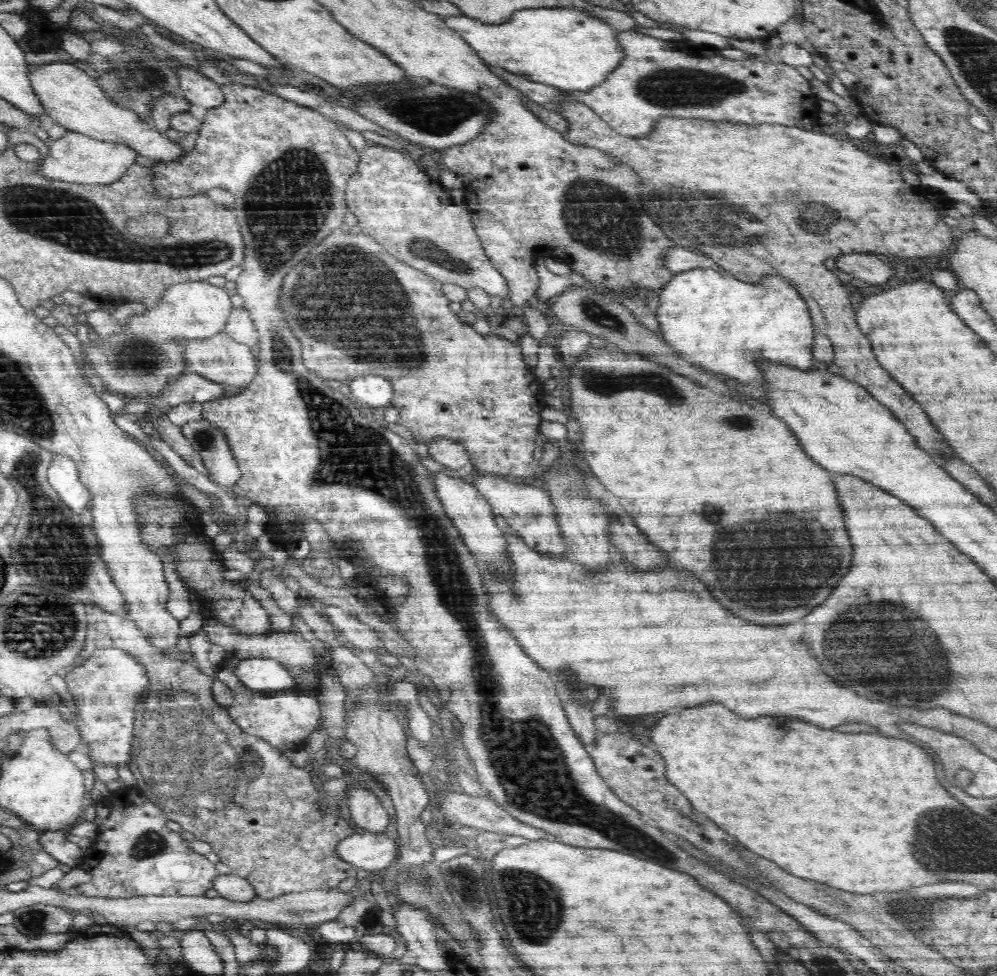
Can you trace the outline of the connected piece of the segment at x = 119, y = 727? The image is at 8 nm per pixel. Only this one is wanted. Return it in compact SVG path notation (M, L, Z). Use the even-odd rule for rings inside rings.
M98 648L80 668L66 674L67 688L80 708L77 734L88 747L88 757L100 765L124 766L130 762L135 736L136 708L146 693L150 677L147 668L130 653L114 648Z

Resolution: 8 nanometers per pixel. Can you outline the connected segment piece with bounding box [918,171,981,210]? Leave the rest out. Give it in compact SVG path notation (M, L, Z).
M936 172L933 175L918 173L921 184L932 187L935 191L940 191L942 195L954 200L954 202L966 202L970 206L981 210L980 198L959 180L956 180L944 173Z

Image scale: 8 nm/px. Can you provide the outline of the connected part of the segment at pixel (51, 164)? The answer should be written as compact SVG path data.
M72 131L48 142L48 145L49 151L41 162L44 175L52 180L64 180L76 184L110 184L124 176L138 155L134 147L127 143L96 140L95 137Z

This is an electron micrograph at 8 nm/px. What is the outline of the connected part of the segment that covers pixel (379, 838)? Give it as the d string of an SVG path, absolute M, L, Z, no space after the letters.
M357 832L342 840L333 850L342 863L368 872L385 870L400 851L401 840L388 835Z

